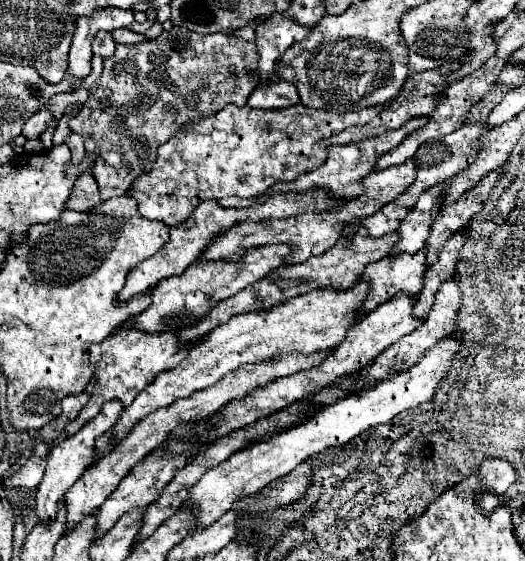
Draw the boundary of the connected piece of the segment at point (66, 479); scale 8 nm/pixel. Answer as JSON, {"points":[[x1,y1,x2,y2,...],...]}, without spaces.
{"points":[[108,402,102,406,102,412,86,422,76,434,68,436,66,440,62,440,58,446,54,446,50,452,48,452,48,458,46,458,46,470,44,470,44,478,38,486,38,492,36,492,36,516,38,516,38,522,44,524,44,522,50,522,54,516,56,516,56,510,60,506,60,500,64,498,66,490,82,476,84,468,90,466,94,462,94,440,100,436,100,434,106,434,112,430,112,426,116,424,118,416,122,414,122,406,120,402]]}

